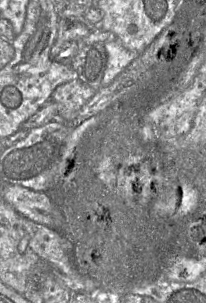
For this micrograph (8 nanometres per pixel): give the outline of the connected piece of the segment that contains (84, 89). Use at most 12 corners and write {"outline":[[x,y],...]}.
{"outline":[[79,79],[51,95],[59,119],[71,121],[97,90]]}

